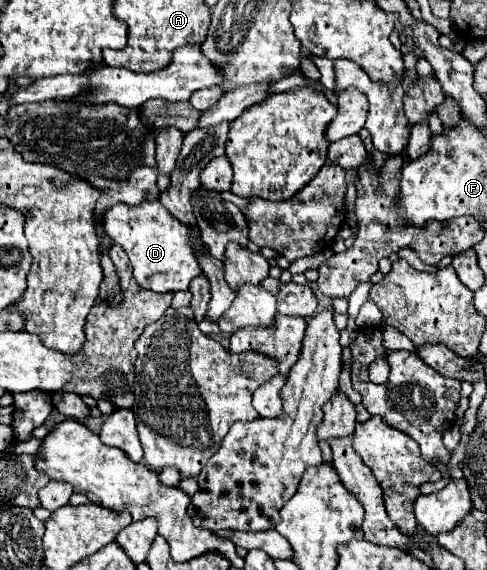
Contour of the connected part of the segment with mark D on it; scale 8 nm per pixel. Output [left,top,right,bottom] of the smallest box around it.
[103,200,203,294]

